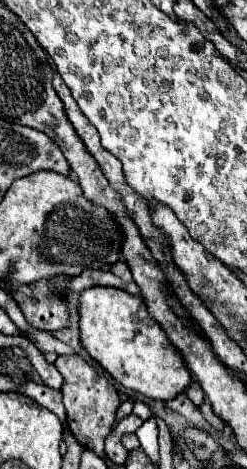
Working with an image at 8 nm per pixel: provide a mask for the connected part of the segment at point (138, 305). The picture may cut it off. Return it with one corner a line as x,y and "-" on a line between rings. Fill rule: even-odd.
95,285
81,293
77,311
79,311
81,345
119,385
123,385
131,391
137,391
149,399
159,399
159,401
169,401
187,389
187,385
191,381
191,373
189,373
187,365
183,363
183,359
179,357
177,349
171,345
171,341
167,341
167,335
159,329
159,325
155,325
155,319
147,313
147,307
143,305
141,297
129,295
123,289

